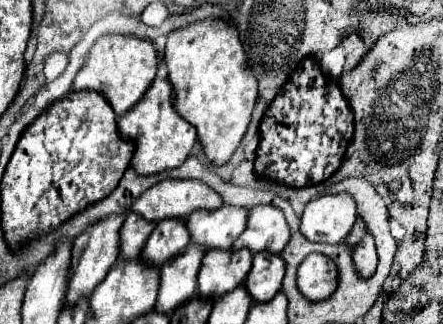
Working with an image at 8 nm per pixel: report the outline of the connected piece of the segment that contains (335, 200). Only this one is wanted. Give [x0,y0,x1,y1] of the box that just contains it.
[300,193,356,243]

